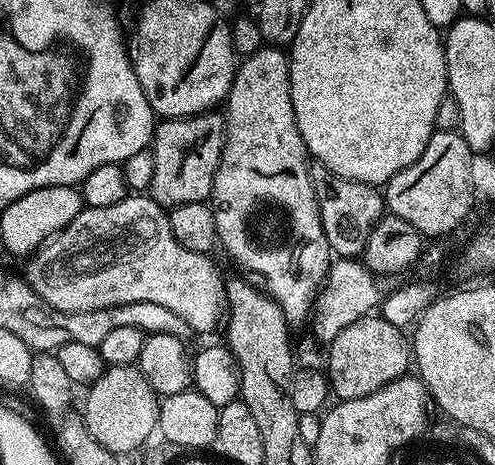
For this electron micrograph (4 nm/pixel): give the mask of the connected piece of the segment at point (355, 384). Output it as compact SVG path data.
M379 313L361 315L351 325L345 325L345 329L341 329L326 348L325 374L330 394L339 401L369 397L369 393L408 374L413 355L409 350L408 336L406 339L403 335L406 334L400 328L389 325L389 321L385 321Z

